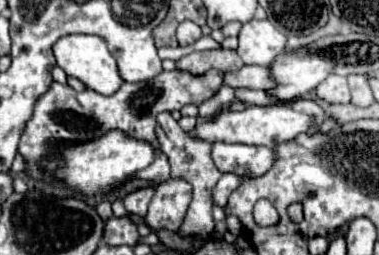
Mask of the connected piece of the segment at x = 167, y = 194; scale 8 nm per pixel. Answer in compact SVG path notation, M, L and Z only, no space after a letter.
M168 179L156 185L154 191L154 199L146 213L146 225L150 229L178 231L190 205L190 183L186 183L186 179Z

